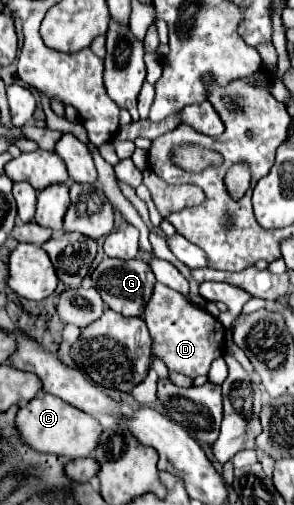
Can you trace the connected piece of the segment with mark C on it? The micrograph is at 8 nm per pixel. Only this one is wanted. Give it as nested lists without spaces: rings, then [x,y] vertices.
[[[41,394],[33,398],[29,404],[21,406],[17,412],[17,428],[23,436],[23,440],[39,450],[49,454],[67,456],[71,460],[81,456],[91,456],[93,450],[99,444],[99,436],[103,432],[103,426],[93,416],[81,412],[79,408],[63,402],[61,398],[55,398],[51,394]]]

